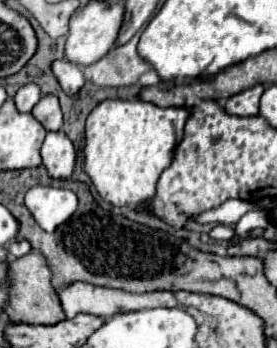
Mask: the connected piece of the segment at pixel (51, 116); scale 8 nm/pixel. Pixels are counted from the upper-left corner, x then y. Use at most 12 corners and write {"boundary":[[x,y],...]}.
{"boundary":[[43,95],[31,115],[47,129],[59,131],[63,113],[55,95]]}

